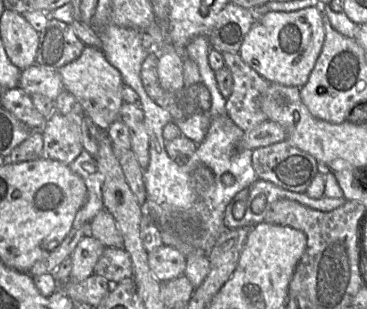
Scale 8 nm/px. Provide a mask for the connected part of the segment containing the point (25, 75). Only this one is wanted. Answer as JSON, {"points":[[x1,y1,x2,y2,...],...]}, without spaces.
{"points":[[32,65,21,72,19,88,29,96,39,93,55,101,64,90,62,78,56,69]]}

